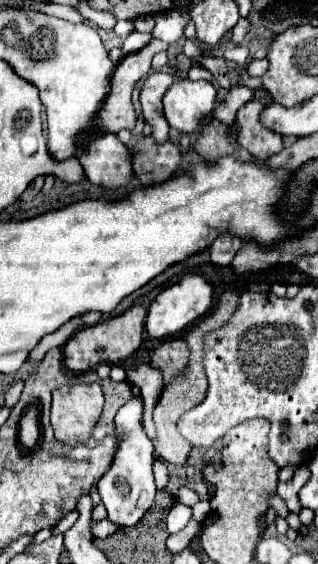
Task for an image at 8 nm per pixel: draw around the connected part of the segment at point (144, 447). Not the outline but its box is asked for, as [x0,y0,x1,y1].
[99,399,155,525]

